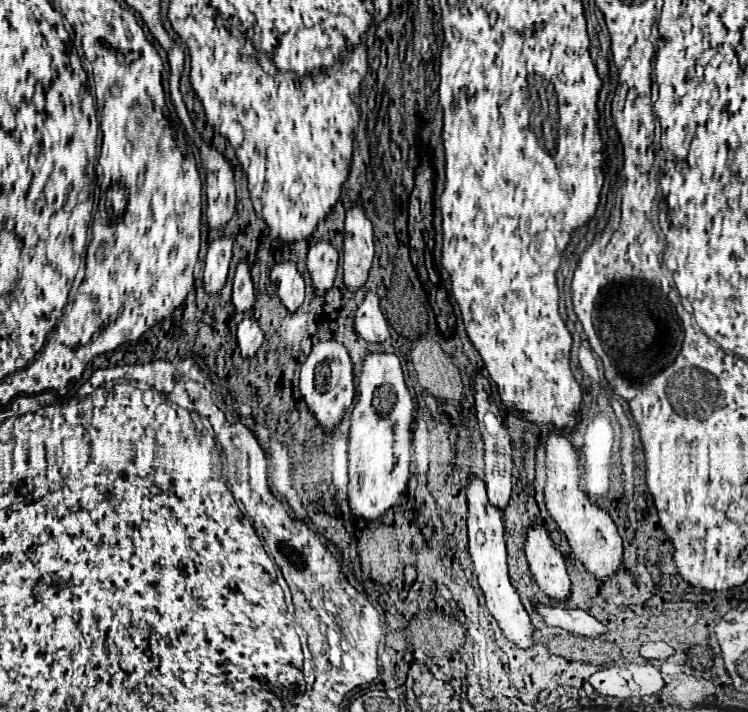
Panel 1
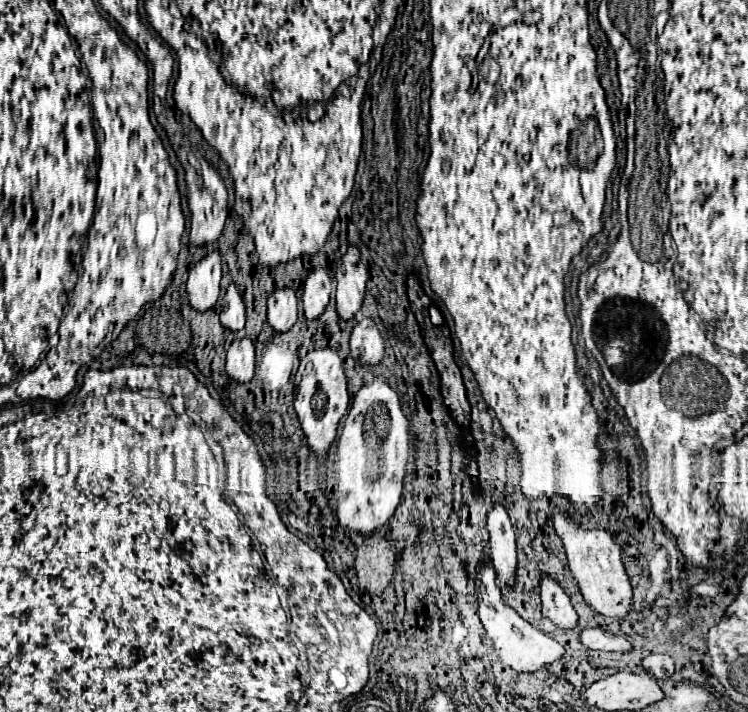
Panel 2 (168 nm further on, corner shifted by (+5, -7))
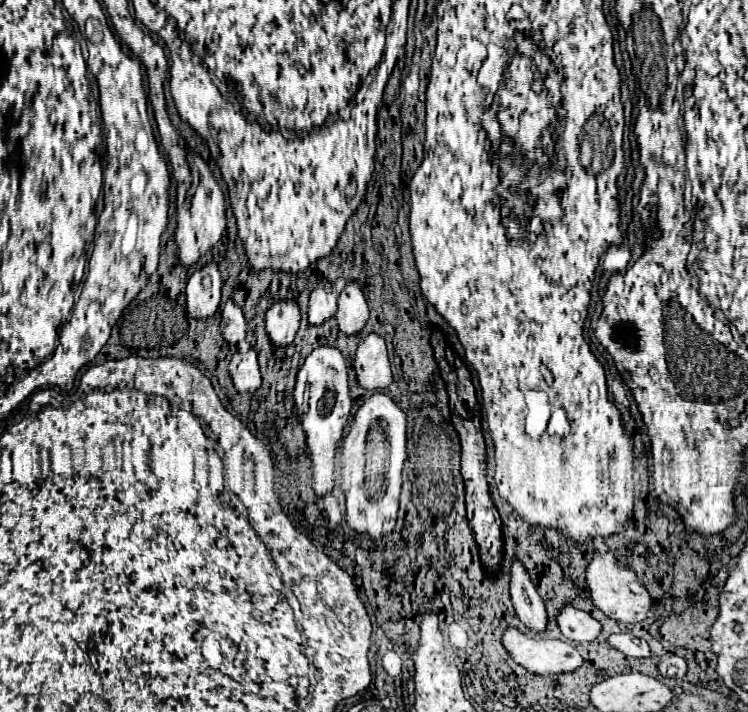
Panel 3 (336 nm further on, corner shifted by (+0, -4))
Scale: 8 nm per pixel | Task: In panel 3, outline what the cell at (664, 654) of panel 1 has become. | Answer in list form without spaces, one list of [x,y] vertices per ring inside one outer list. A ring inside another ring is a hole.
[[[671,655],[669,659],[663,659],[659,663],[659,671],[663,677],[669,677],[669,679],[683,679],[685,673],[687,673],[687,663],[683,657],[679,655]]]

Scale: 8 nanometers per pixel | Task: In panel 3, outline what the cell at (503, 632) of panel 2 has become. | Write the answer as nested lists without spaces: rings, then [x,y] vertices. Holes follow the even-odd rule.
[[[513,627],[505,631],[503,645],[515,663],[537,675],[573,673],[583,665],[583,657],[569,643],[541,637],[531,639]]]

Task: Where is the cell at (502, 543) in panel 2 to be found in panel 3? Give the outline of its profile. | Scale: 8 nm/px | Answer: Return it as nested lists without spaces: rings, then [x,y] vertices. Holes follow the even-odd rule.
[[[515,561],[511,567],[511,599],[521,623],[533,633],[545,633],[547,611],[521,561]]]

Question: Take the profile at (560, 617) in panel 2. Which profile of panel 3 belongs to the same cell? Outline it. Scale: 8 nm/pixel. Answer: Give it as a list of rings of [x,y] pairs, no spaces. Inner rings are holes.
[[[563,607],[561,615],[557,617],[557,623],[561,633],[573,643],[591,643],[601,633],[601,623],[597,619],[573,607]]]

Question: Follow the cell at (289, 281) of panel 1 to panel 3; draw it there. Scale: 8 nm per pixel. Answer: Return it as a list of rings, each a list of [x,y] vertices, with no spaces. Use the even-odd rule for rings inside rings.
[[[277,301],[269,307],[265,317],[265,327],[271,343],[275,347],[287,347],[293,343],[299,329],[301,313],[295,301]]]

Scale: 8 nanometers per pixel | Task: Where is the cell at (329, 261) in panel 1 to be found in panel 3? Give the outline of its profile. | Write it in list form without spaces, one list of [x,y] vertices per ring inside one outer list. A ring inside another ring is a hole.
[[[321,281],[309,297],[309,325],[321,325],[337,311],[337,291],[333,283]]]

